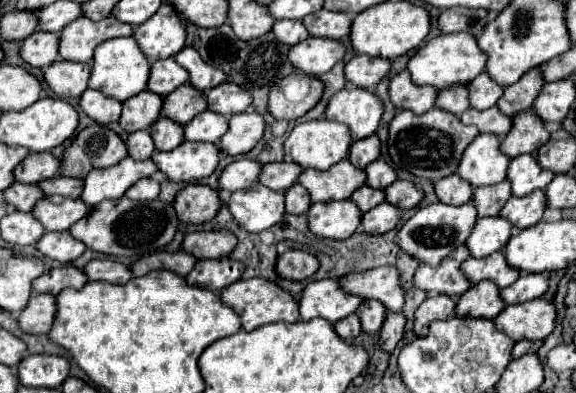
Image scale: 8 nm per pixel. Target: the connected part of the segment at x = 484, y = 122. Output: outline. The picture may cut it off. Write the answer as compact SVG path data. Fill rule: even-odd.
M490 107L486 111L474 111L474 109L468 109L460 121L464 125L474 125L478 127L480 133L490 133L490 135L496 135L500 139L506 137L506 133L510 131L512 127L512 119L502 115L496 107Z

